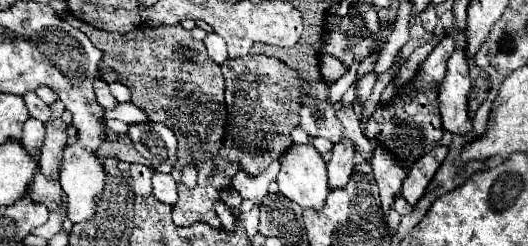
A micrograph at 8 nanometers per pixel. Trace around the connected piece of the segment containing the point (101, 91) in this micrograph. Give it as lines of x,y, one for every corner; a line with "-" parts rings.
96,80
96,82
94,82
94,90
96,90
96,98
98,98
98,102
100,102
106,110
116,108
118,100
112,96
112,92
110,92
110,88
108,88
108,84
106,84
104,80

